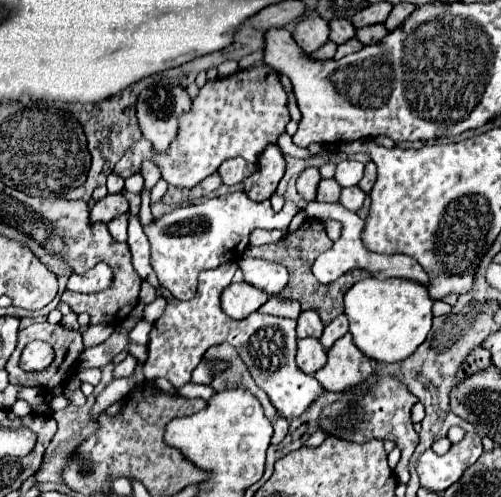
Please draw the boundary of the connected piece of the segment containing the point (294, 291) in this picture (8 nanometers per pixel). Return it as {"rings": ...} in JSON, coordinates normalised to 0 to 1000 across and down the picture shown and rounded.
{"rings":[[[611,441],[611,445],[603,449],[603,457],[599,457],[595,465],[587,465],[587,469],[575,469],[567,485],[523,493],[523,497],[495,497],[491,509],[495,509],[499,517],[519,517],[519,521],[535,521],[535,525],[563,529],[563,533],[575,541],[575,549],[579,549],[579,565],[575,565],[575,573],[559,586],[555,598],[595,606],[607,626],[611,626],[611,622],[635,626],[639,638],[643,638],[643,650],[655,654],[663,642],[671,642],[675,634],[683,634],[683,626],[687,626],[687,590],[691,590],[711,565],[735,557],[731,545],[711,541],[711,545],[699,545],[699,549],[691,549],[687,557],[671,561],[667,569],[655,569],[655,573],[635,569],[635,561],[627,561],[619,537],[623,537],[627,521],[631,521],[639,509],[647,509],[651,501],[659,501],[659,489],[663,489],[663,485],[655,481],[643,445],[635,445],[635,441]]]}

